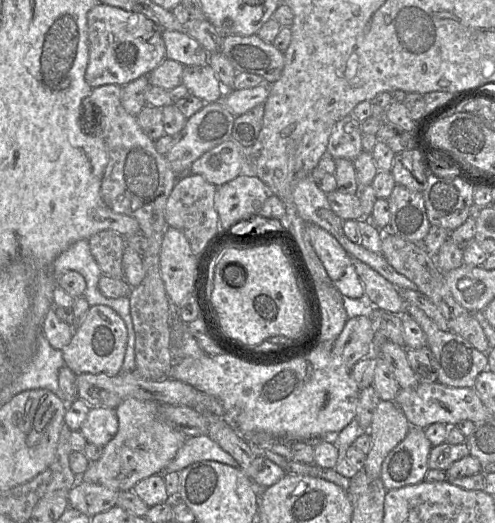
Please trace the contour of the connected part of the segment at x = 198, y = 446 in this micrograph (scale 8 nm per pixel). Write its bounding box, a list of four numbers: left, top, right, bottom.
[164,435,239,472]

